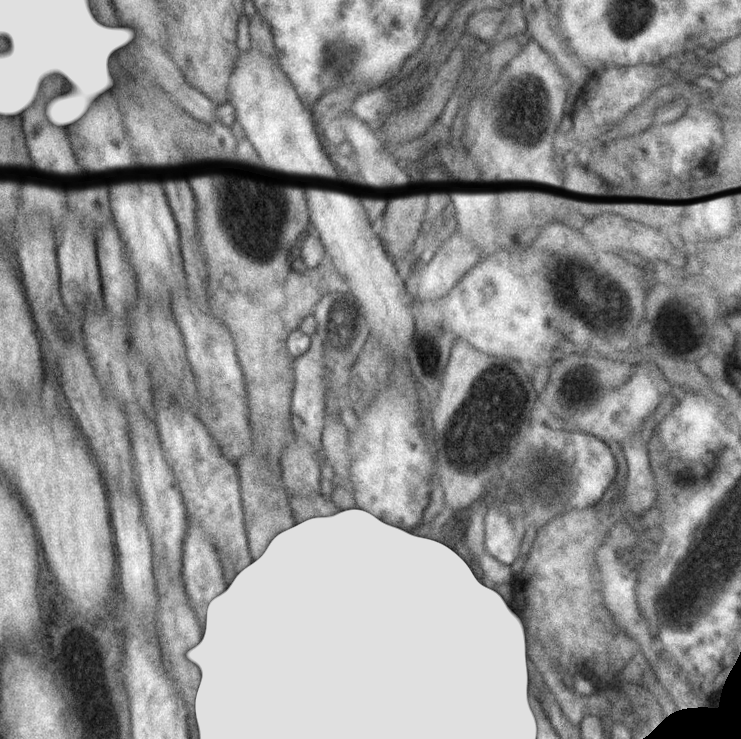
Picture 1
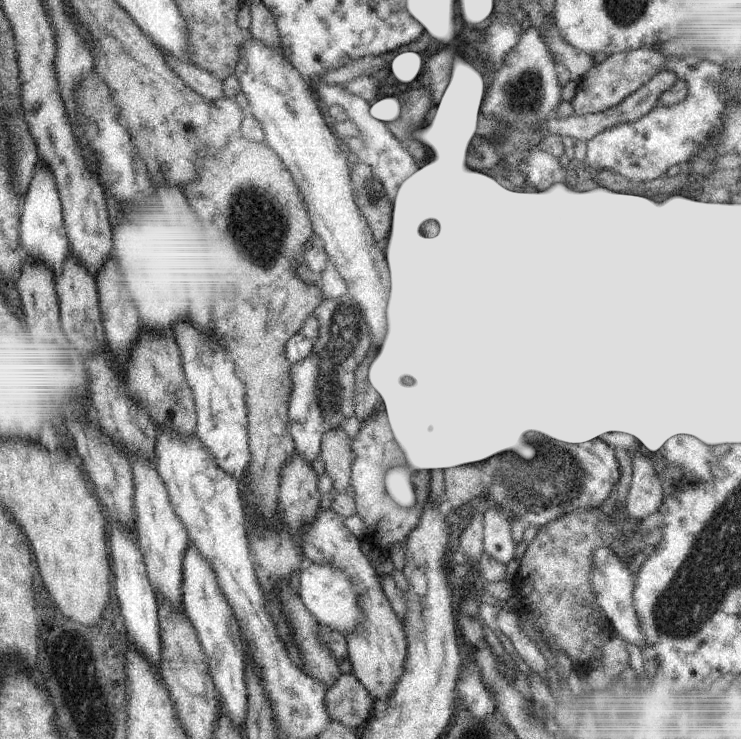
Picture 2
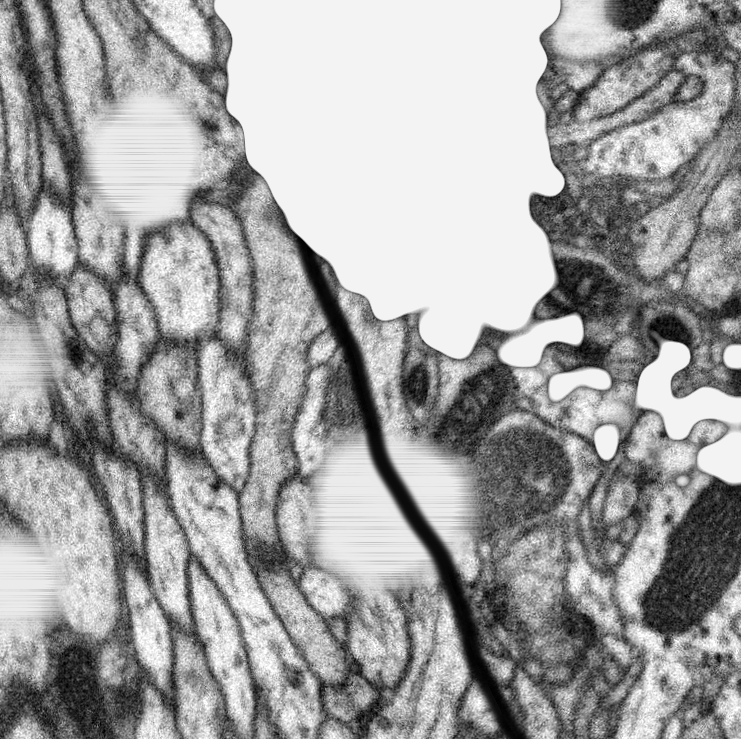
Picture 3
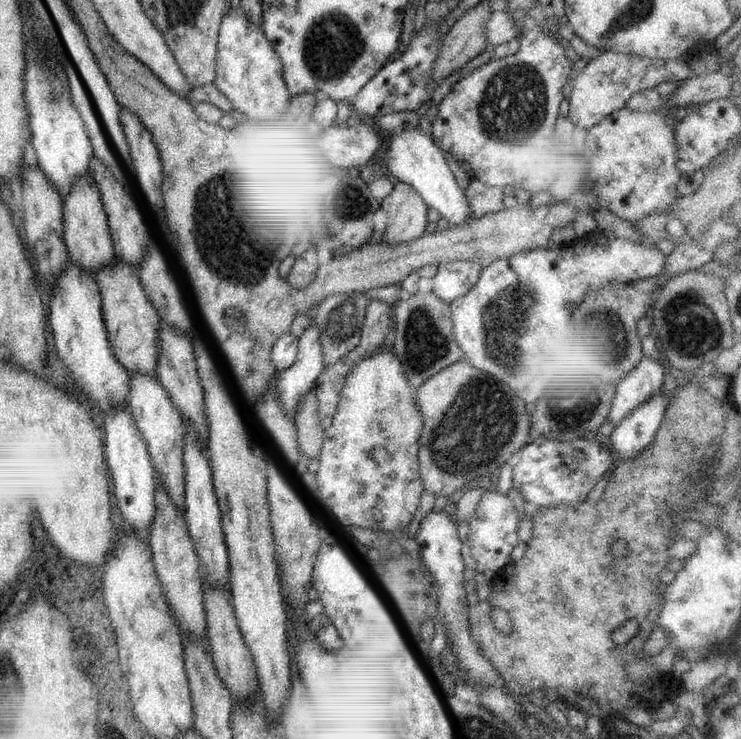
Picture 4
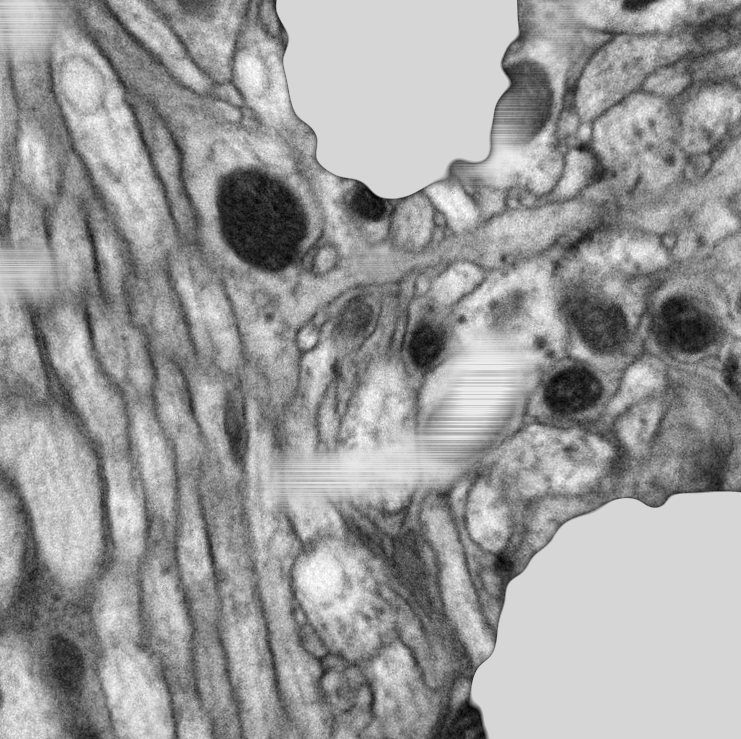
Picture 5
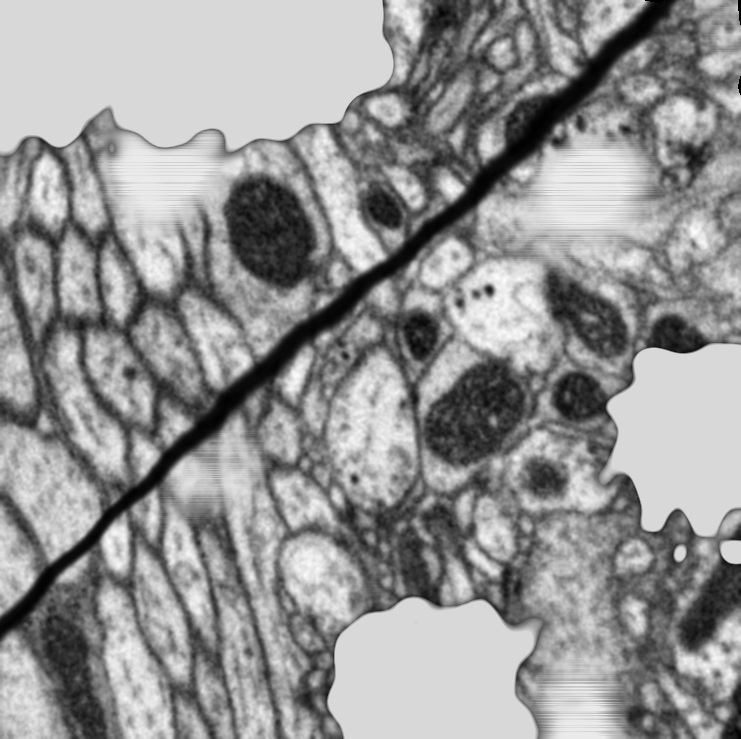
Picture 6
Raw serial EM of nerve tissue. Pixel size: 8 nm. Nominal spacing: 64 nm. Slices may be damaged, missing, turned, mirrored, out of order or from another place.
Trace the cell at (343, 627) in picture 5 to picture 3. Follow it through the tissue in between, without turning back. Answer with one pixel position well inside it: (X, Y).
(326, 593)

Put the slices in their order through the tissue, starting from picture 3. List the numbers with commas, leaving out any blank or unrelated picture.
3, 2, 1, 6, 5, 4

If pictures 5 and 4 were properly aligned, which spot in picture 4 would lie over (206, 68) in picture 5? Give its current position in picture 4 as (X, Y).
(190, 73)

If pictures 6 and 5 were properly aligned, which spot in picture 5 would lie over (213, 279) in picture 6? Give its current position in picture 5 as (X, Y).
(206, 266)

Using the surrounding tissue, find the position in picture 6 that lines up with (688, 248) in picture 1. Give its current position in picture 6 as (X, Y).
(675, 269)

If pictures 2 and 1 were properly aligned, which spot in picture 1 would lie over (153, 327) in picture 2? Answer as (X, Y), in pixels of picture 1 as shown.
(153, 308)

